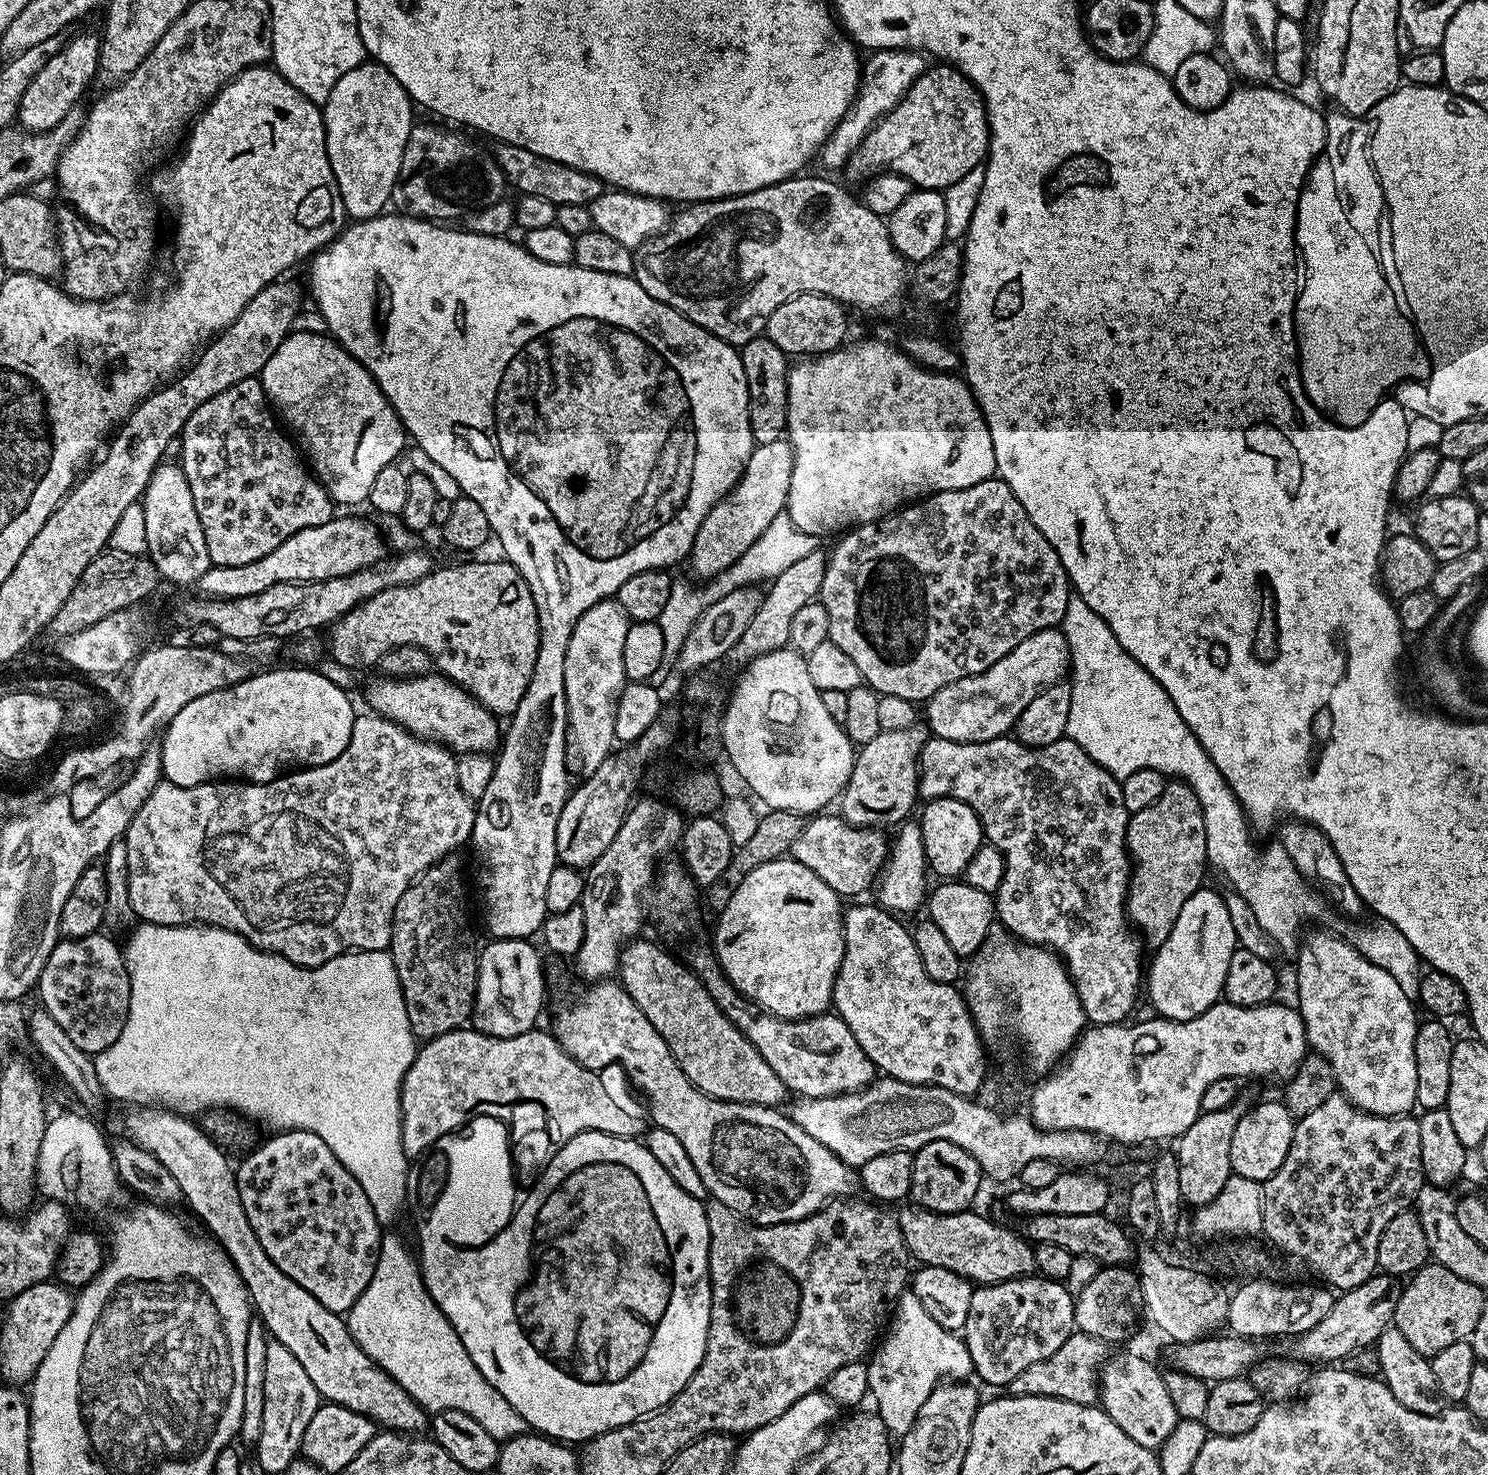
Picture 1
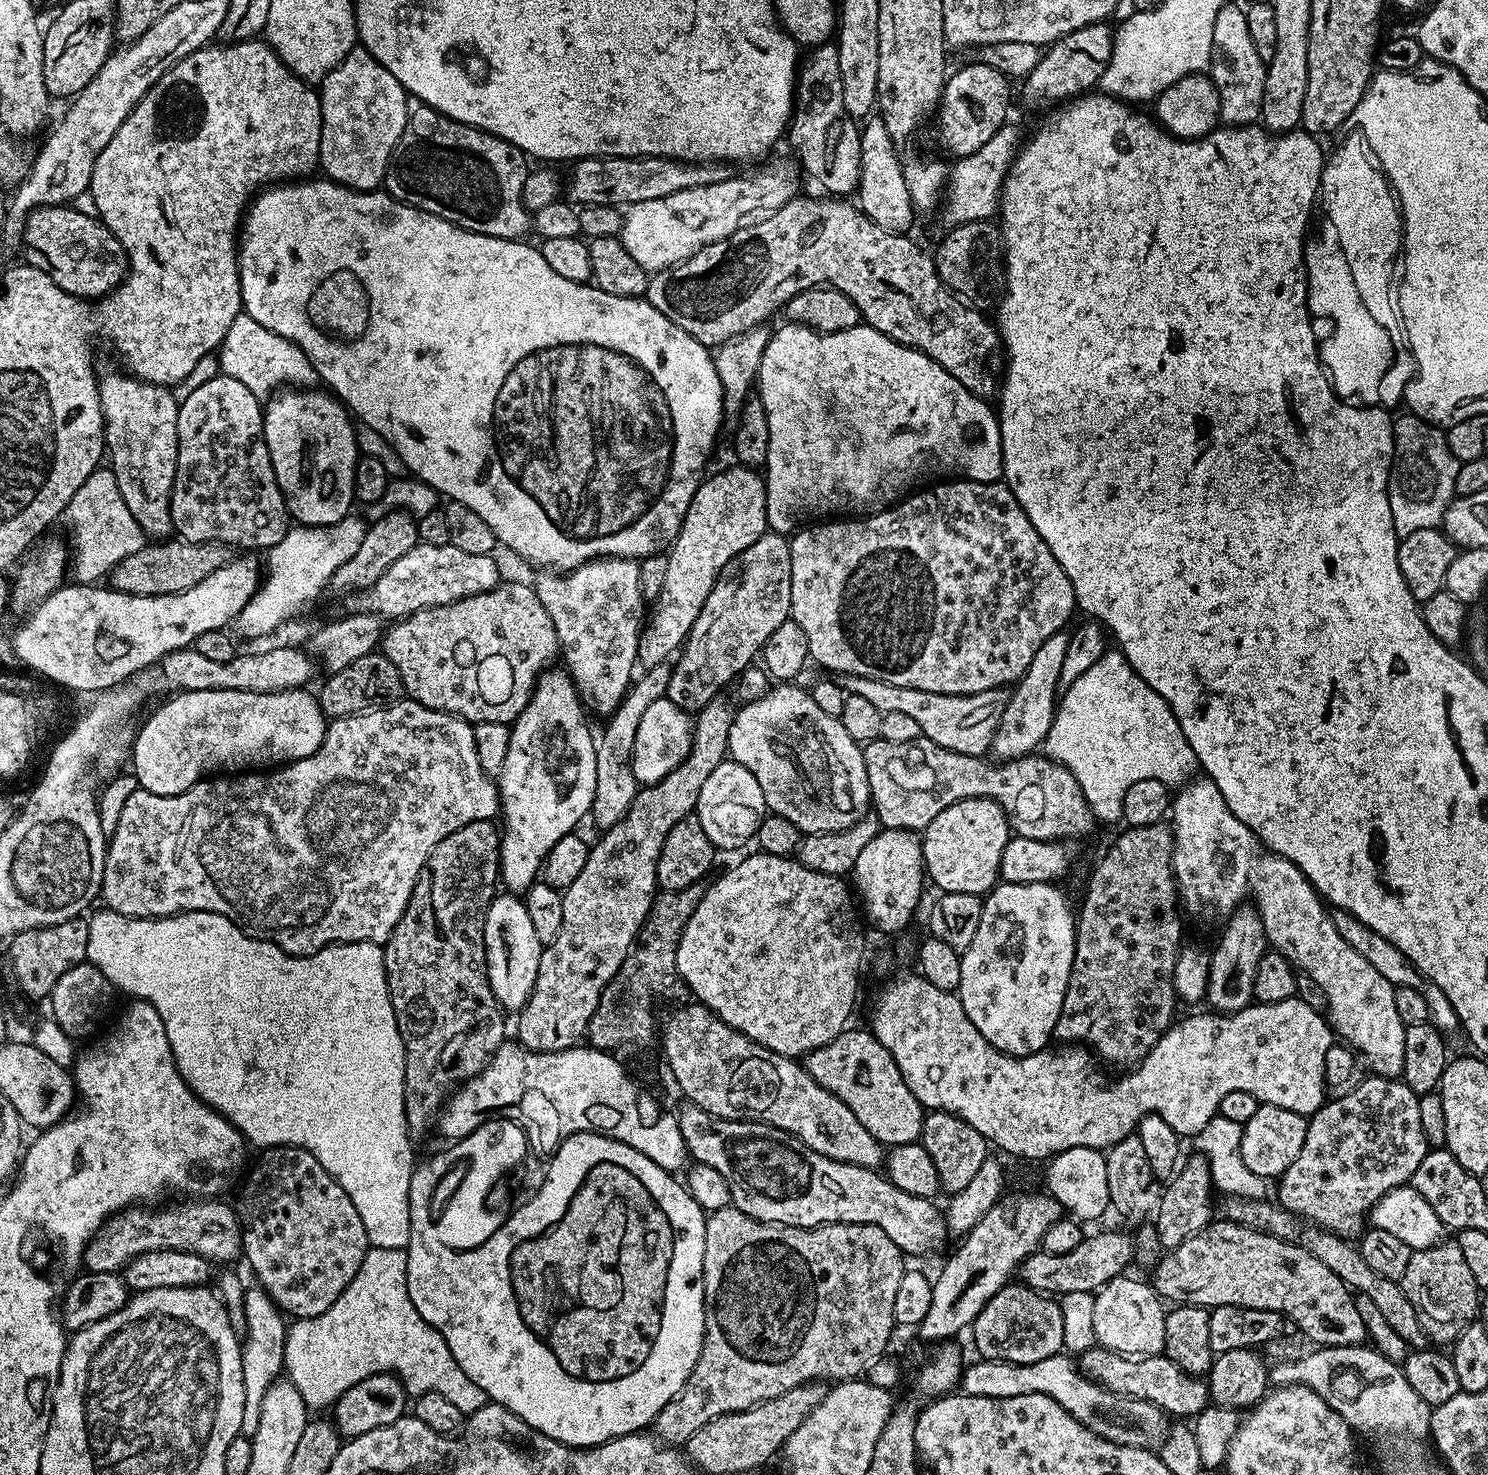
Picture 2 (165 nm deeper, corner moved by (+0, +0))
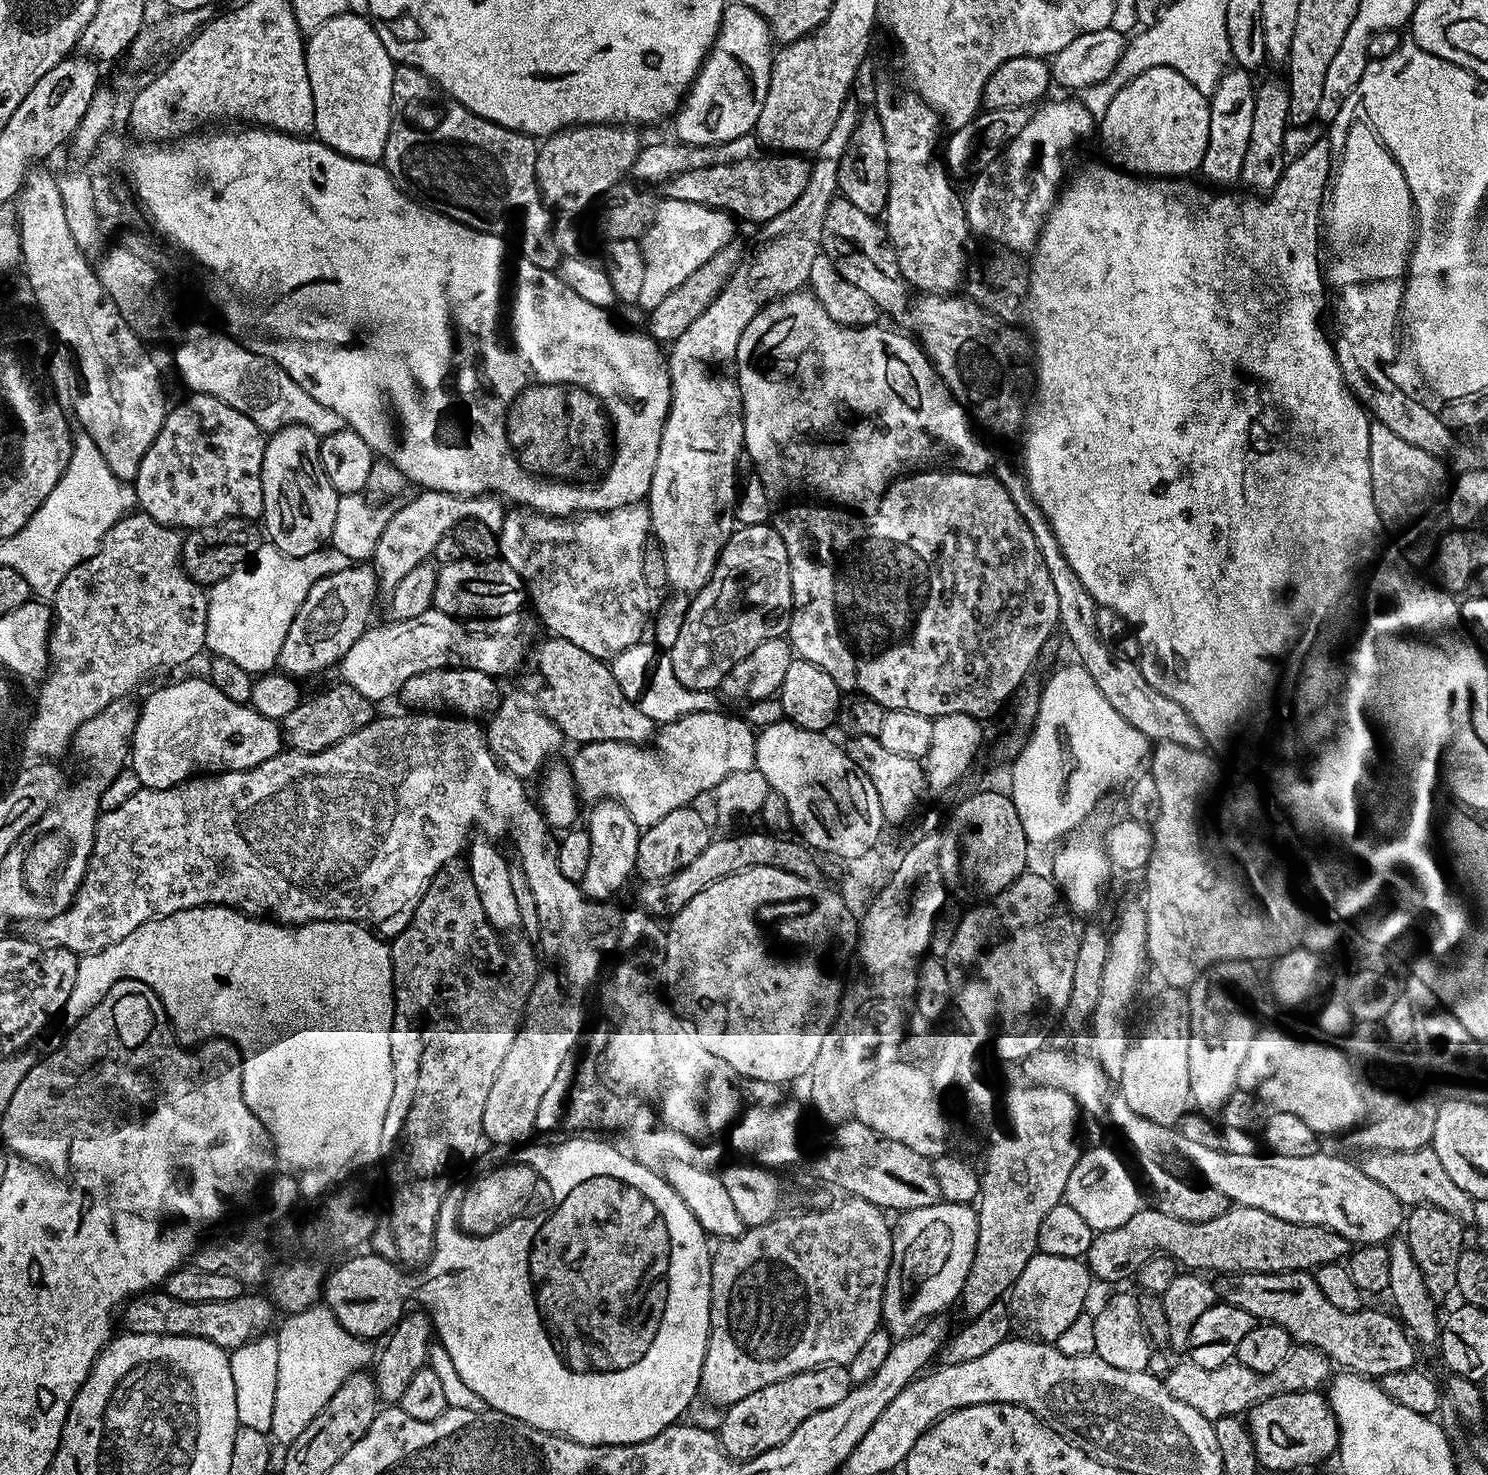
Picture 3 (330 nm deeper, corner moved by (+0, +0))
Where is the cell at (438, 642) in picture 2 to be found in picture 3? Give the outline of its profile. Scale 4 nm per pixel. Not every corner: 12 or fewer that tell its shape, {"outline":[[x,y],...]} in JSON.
{"outline":[[549,635],[523,691],[577,745],[647,745],[654,725],[605,661]]}

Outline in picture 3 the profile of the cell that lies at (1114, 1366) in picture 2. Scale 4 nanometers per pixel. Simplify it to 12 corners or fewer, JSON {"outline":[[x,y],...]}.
{"outline":[[1293,1347],[1282,1366],[1191,1362],[1163,1377],[1178,1402],[1213,1422],[1259,1400],[1317,1391],[1330,1376],[1317,1348]]}

